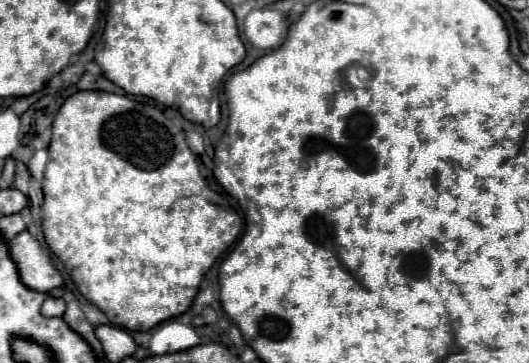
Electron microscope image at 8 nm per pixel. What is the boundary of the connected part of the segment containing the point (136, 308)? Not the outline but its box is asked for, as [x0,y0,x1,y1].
[41,90,243,332]

